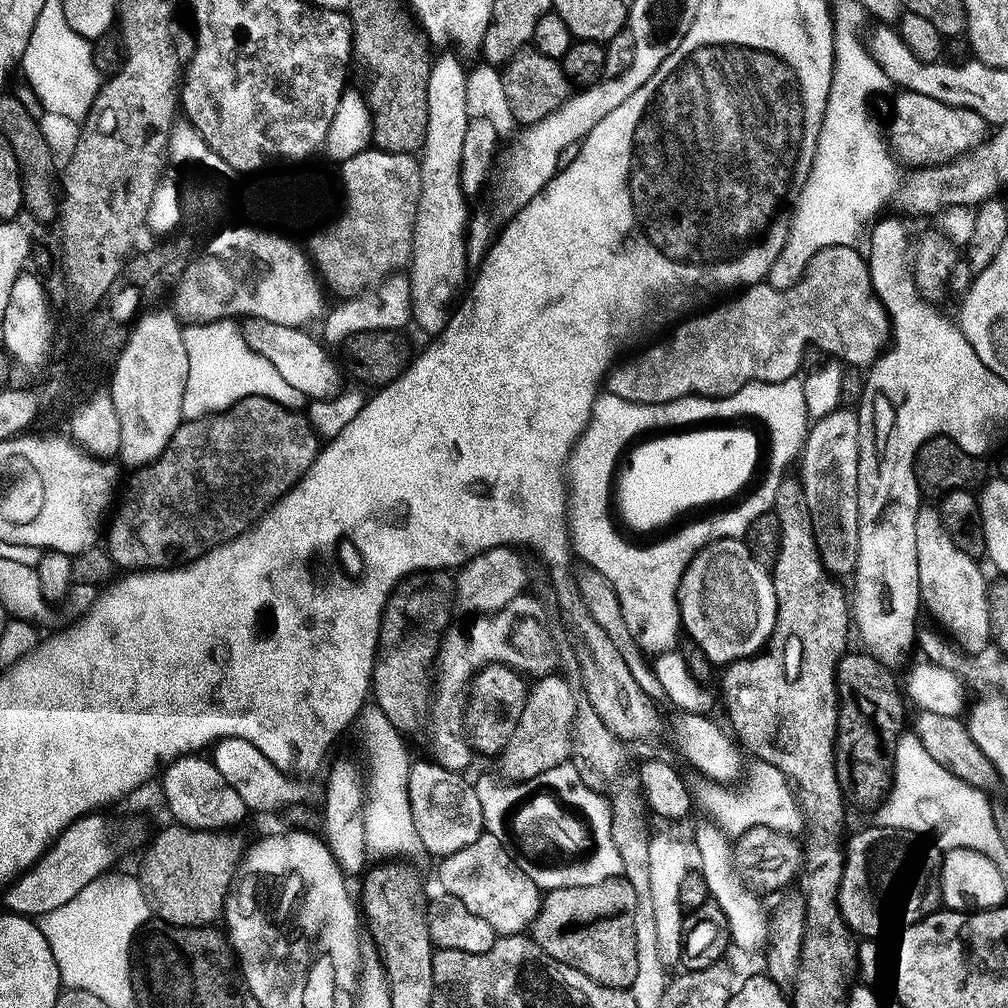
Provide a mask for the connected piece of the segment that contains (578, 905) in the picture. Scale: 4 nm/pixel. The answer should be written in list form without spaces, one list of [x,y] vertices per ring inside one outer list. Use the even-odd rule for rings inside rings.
[[[615,876],[606,882],[594,882],[594,886],[553,888],[543,897],[540,912],[536,916],[535,922],[532,923],[530,935],[536,941],[538,947],[546,950],[546,954],[550,954],[550,958],[554,958],[566,966],[574,966],[574,970],[582,970],[582,974],[586,974],[586,978],[590,978],[595,984],[601,984],[607,988],[631,989],[638,970],[638,954],[636,953],[636,891],[634,886],[630,886],[630,882],[624,879],[623,876]]]

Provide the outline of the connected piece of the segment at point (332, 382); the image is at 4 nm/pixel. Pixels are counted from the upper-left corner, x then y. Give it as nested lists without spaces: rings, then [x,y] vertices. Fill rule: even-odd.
[[[265,320],[251,326],[252,329],[247,329],[246,339],[252,349],[262,358],[266,358],[266,362],[270,362],[270,366],[274,366],[274,370],[278,370],[278,374],[282,374],[282,378],[286,378],[286,382],[294,386],[294,390],[298,390],[309,401],[326,400],[337,394],[336,386],[340,382],[340,376],[336,373],[331,358],[324,353],[325,345],[319,339],[316,341],[308,330],[278,326]]]

